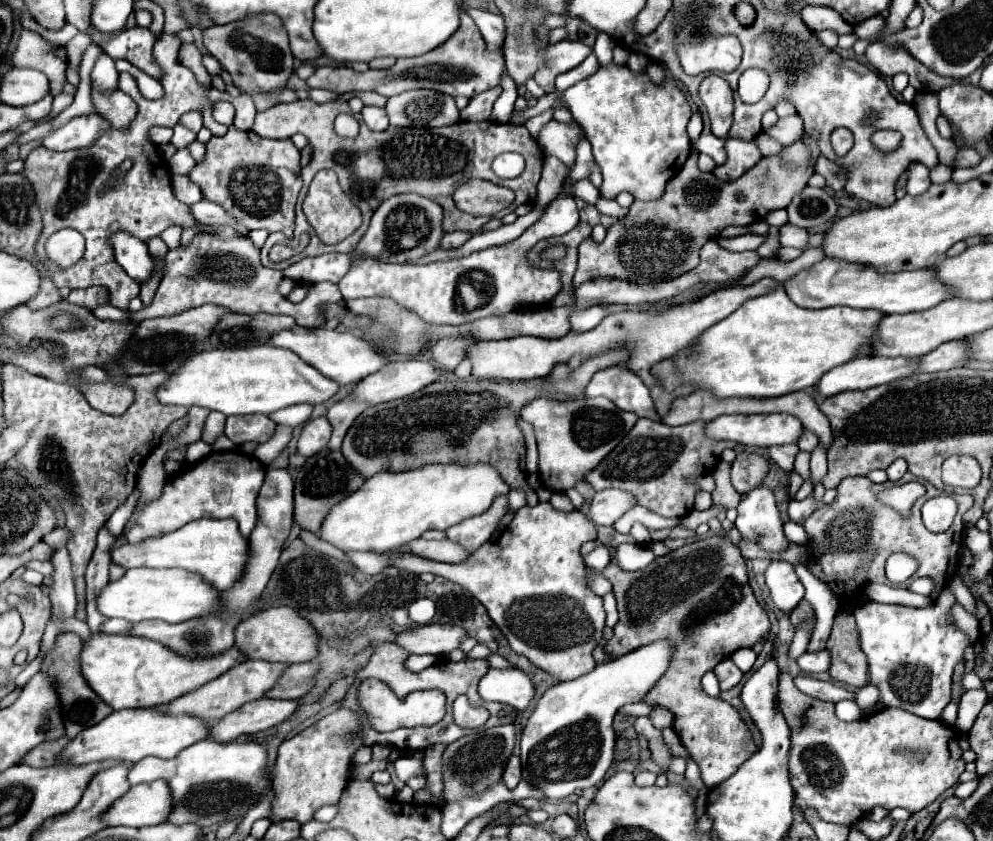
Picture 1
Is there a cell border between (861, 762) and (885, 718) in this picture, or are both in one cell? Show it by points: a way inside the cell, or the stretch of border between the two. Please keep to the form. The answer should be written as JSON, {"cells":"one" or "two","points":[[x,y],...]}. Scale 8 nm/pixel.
{"cells":"one","points":[[868,758],[880,736]]}

